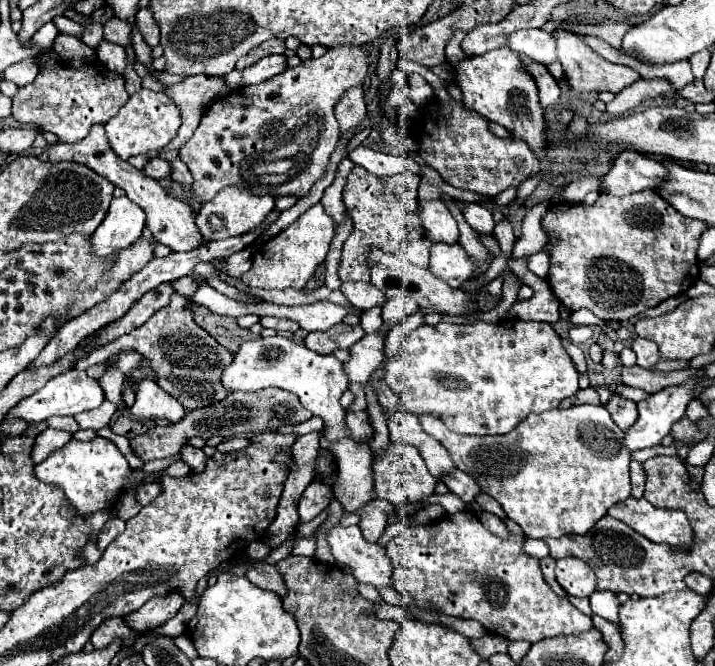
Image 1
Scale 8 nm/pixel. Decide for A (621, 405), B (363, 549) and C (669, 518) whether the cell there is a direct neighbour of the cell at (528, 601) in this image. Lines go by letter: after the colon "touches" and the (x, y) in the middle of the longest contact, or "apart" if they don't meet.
A: apart
B: touches (391, 566)
C: apart

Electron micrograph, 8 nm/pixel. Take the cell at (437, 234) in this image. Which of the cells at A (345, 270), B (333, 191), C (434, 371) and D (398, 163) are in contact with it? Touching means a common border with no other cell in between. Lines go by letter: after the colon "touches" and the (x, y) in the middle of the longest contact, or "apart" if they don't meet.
A: touches (420, 219)
B: apart
C: apart
D: apart

